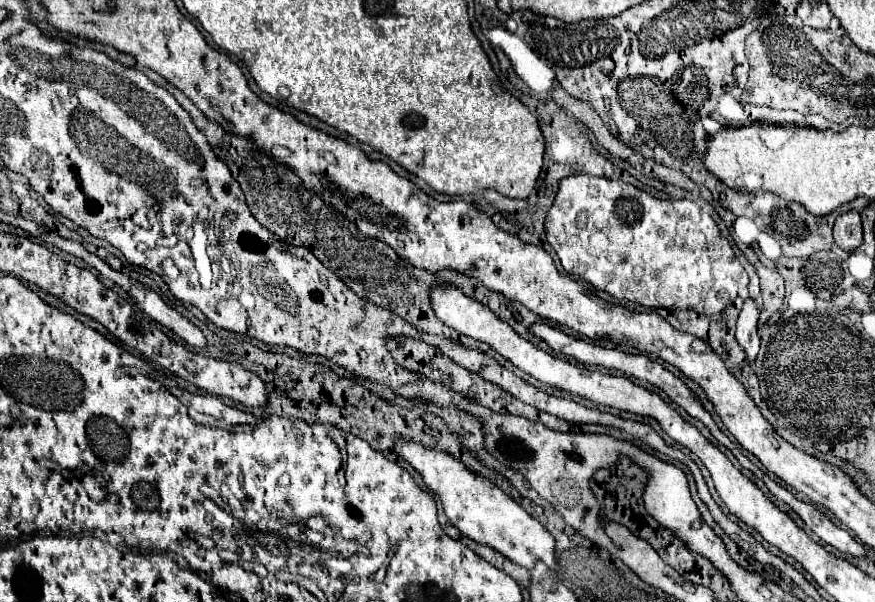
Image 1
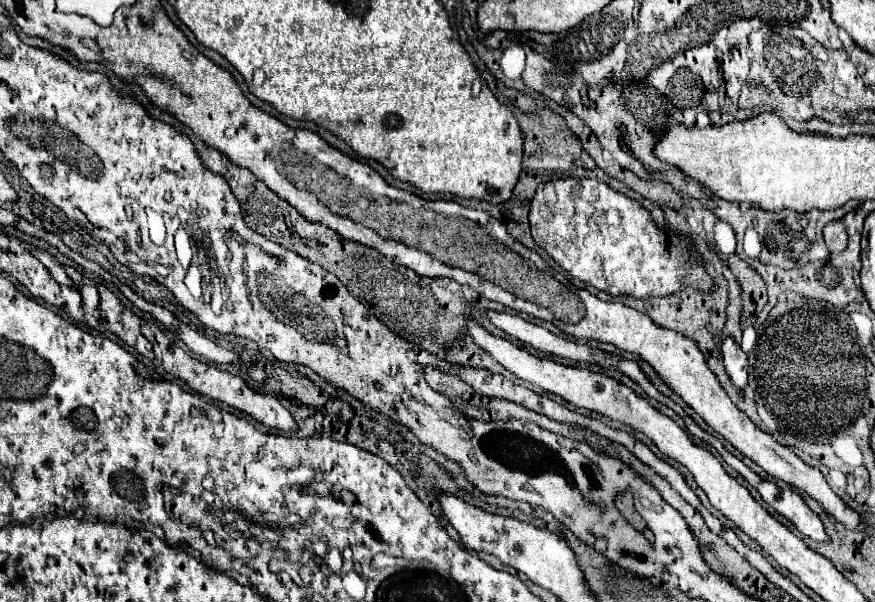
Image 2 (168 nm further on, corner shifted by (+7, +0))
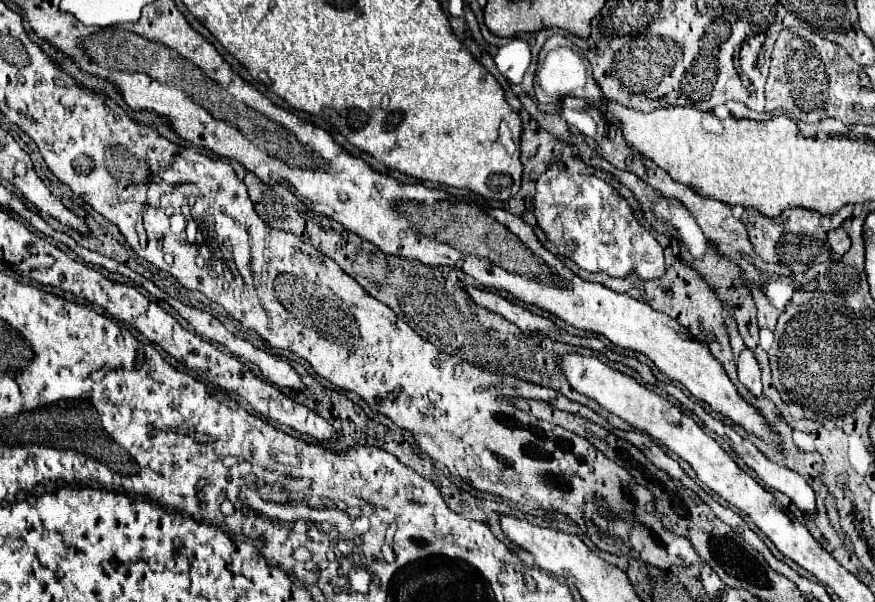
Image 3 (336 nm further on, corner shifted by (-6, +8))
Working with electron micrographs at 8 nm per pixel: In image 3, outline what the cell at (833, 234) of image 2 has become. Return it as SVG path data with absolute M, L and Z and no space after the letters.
M837 227L837 229L829 231L827 241L829 241L829 245L831 245L833 253L837 253L837 255L847 253L847 251L849 251L849 247L851 247L851 237L849 237L849 233L847 233L843 227Z

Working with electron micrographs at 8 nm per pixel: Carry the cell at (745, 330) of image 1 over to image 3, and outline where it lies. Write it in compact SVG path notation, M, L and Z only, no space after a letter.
M743 349L737 357L737 369L741 383L755 395L761 397L761 367L753 357L751 349Z

